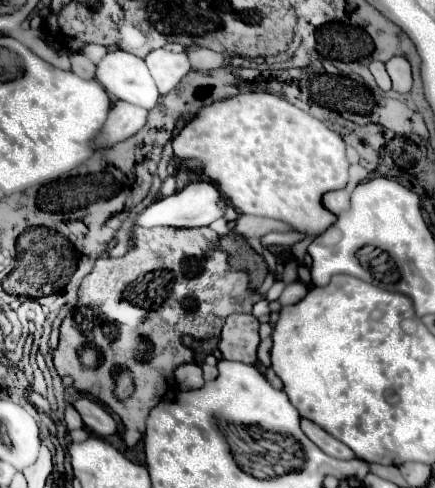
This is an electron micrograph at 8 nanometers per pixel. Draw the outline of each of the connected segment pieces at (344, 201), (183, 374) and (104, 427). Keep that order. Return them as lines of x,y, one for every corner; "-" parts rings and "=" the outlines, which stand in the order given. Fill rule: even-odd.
341,189
341,191
331,191
331,193
327,193
327,195
323,197
323,203
325,203
325,207
327,207
329,211
333,211
335,215
339,215
339,213
343,213
343,211
349,209
349,193
347,193
345,189
=
185,363
181,367
177,367
175,371
175,379
179,385
189,385
191,389
197,389
203,385
203,375
201,375
201,367
195,363
=
79,397
73,407
79,411
83,423
91,429
91,433
95,433
97,437
109,437
117,433
117,425
113,421
113,417
93,399
87,397

